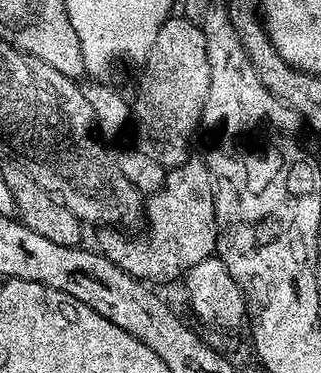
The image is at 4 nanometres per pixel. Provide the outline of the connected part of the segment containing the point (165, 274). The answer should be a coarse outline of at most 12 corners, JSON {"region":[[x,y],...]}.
{"region":[[202,157],[166,171],[147,239],[107,228],[98,249],[148,284],[216,253],[215,182]]}

